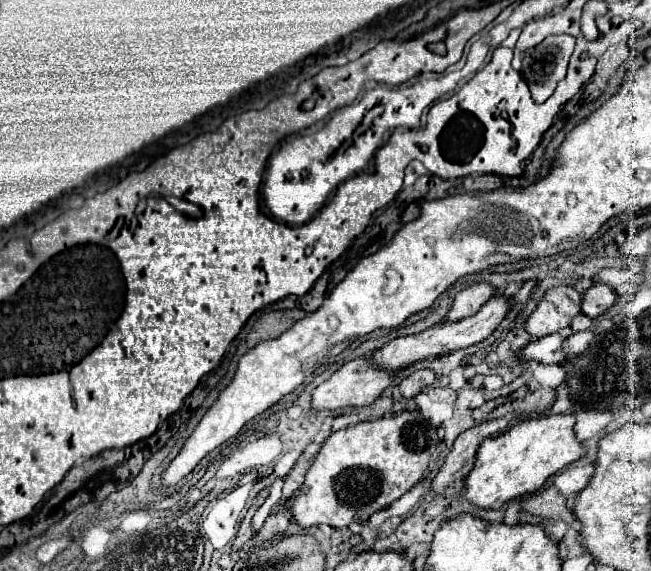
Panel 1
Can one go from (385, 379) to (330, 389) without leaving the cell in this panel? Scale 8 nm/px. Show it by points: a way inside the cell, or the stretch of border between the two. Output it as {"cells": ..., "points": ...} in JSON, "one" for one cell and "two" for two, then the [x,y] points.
{"cells":"one","points":[[348,380]]}

